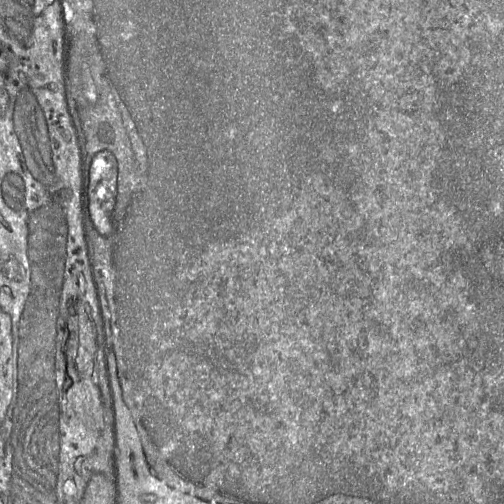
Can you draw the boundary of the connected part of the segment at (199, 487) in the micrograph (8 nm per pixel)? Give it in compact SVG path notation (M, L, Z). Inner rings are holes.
M136 404L135 407L132 407L131 409L134 412L134 414L131 415L140 437L146 461L153 474L159 480L163 481L175 490L201 499L210 499L212 494L218 492L219 489L207 490L207 483L197 482L196 480L188 480L184 476L180 475L159 452L157 446L143 424L140 410Z

